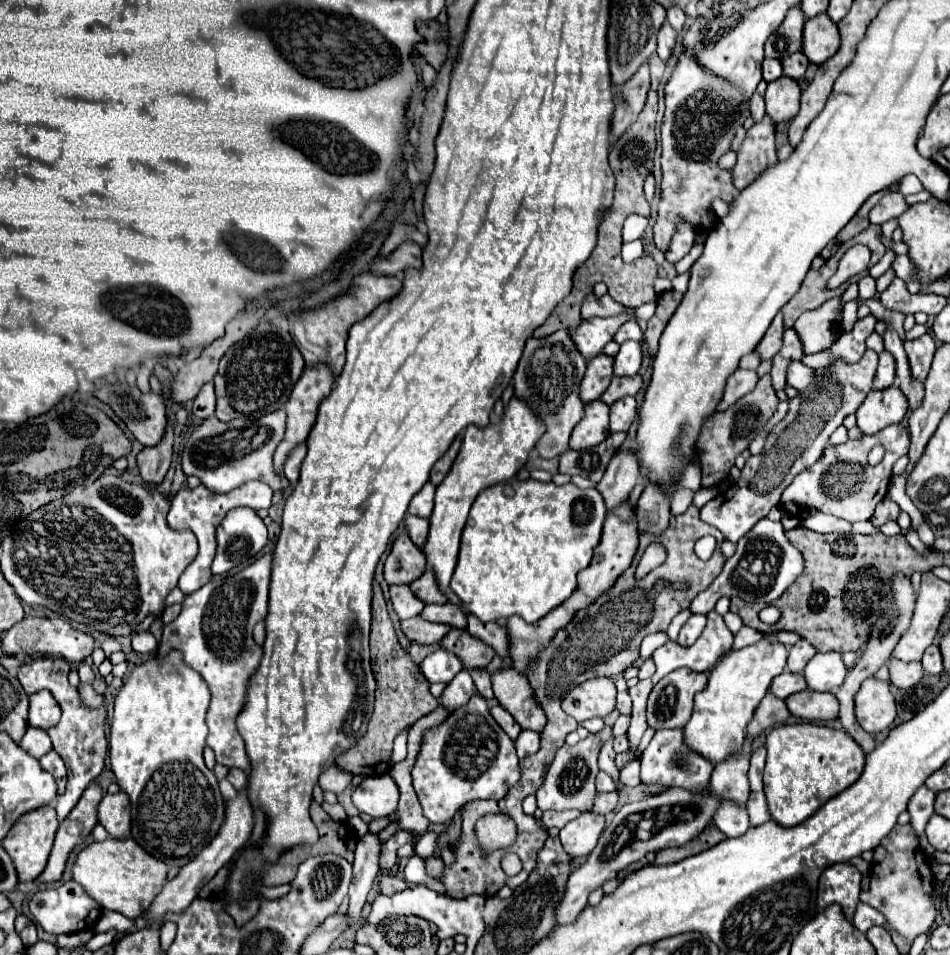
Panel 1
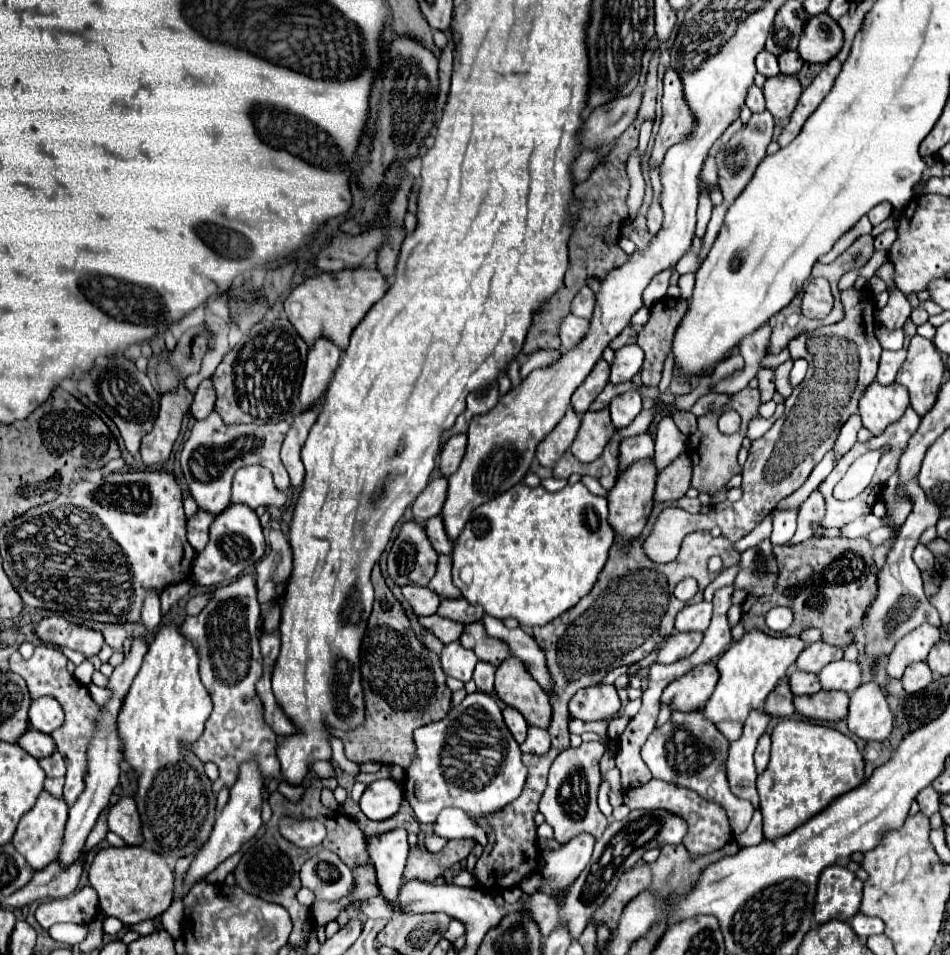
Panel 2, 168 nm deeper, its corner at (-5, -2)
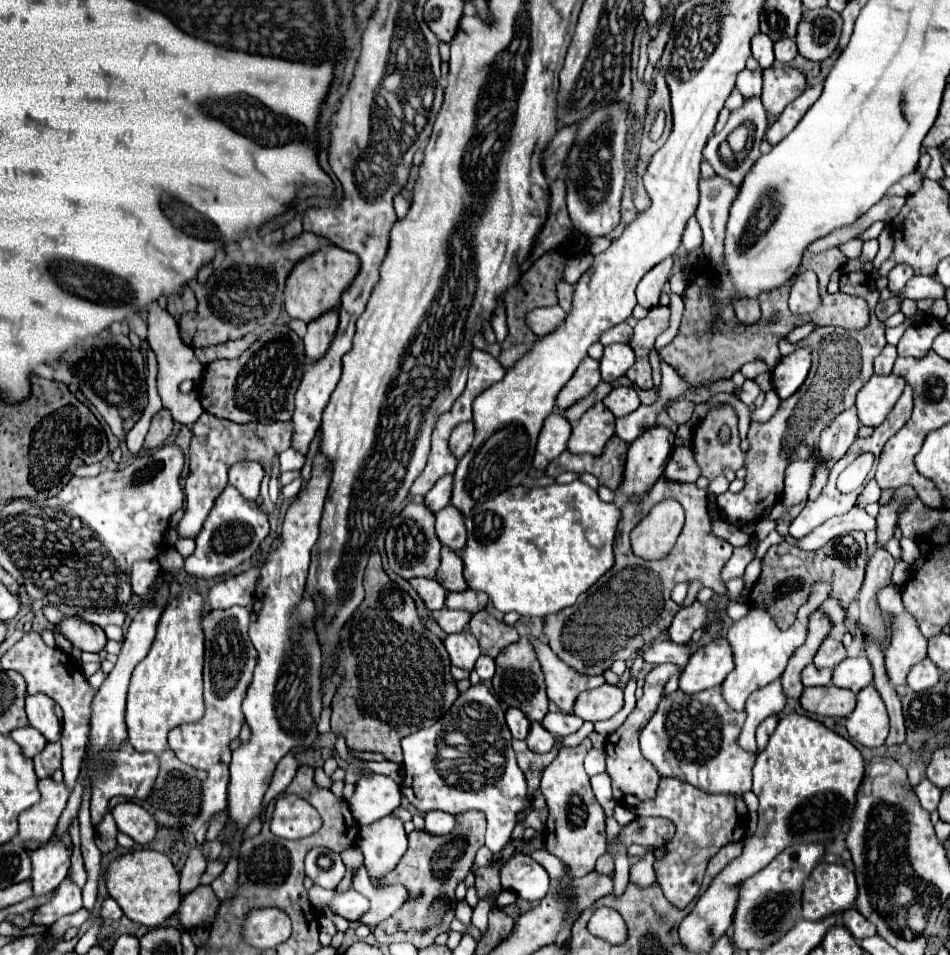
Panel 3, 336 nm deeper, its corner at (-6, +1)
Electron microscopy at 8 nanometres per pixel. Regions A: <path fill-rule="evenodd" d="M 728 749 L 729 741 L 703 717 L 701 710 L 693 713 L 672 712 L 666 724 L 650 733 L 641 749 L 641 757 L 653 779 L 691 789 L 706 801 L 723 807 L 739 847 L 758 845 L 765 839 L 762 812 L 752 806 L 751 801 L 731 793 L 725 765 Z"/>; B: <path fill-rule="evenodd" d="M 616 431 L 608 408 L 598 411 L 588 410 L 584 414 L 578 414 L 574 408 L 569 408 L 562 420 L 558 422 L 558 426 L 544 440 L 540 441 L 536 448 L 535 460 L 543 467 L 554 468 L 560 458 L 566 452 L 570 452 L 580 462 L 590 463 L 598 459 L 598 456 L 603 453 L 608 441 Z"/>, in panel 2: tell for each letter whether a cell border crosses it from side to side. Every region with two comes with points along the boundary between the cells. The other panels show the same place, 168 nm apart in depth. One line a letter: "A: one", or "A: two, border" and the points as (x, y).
A: two, border (756, 807), (752, 811), (752, 816), (745, 829), (734, 839)
B: two, border (581, 414), (581, 423), (568, 449), (569, 451)

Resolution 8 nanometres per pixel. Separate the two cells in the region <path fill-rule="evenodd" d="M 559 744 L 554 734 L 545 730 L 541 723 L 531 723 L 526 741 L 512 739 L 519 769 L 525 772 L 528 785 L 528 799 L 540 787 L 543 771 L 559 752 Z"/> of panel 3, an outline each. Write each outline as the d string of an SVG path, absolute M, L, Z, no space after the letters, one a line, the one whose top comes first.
M534 722L531 723L526 743L532 752L544 754L550 752L554 745L558 744L558 740L554 734L545 730L545 727L541 726L541 723Z
M512 739L512 750L515 751L517 764L526 775L528 799L533 799L534 791L540 787L543 771L557 756L559 749L559 744L556 744L550 752L537 754L529 750L526 741Z

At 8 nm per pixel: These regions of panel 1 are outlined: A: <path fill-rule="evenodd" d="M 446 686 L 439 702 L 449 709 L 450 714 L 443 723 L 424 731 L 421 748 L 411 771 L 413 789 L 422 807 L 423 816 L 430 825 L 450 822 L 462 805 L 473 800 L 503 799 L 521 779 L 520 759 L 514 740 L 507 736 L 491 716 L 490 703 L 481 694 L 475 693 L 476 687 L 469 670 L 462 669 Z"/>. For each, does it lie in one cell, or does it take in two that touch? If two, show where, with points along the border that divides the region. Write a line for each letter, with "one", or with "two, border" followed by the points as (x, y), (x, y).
A: two, border (475, 694), (463, 705), (450, 712)

